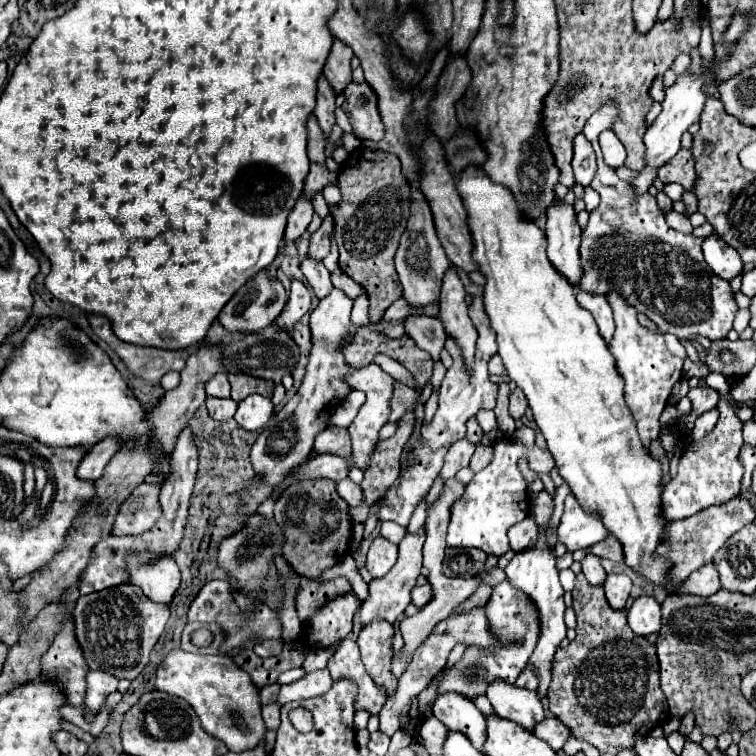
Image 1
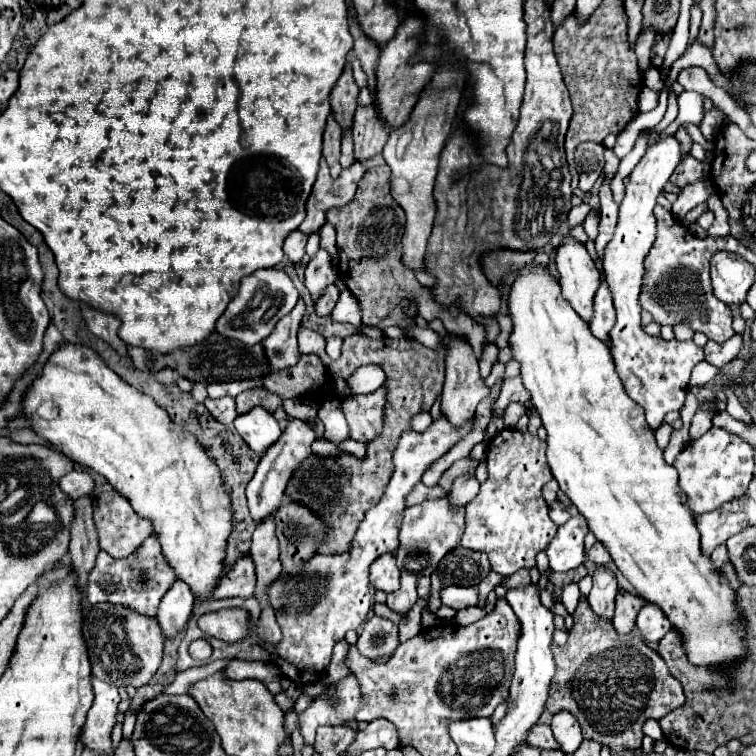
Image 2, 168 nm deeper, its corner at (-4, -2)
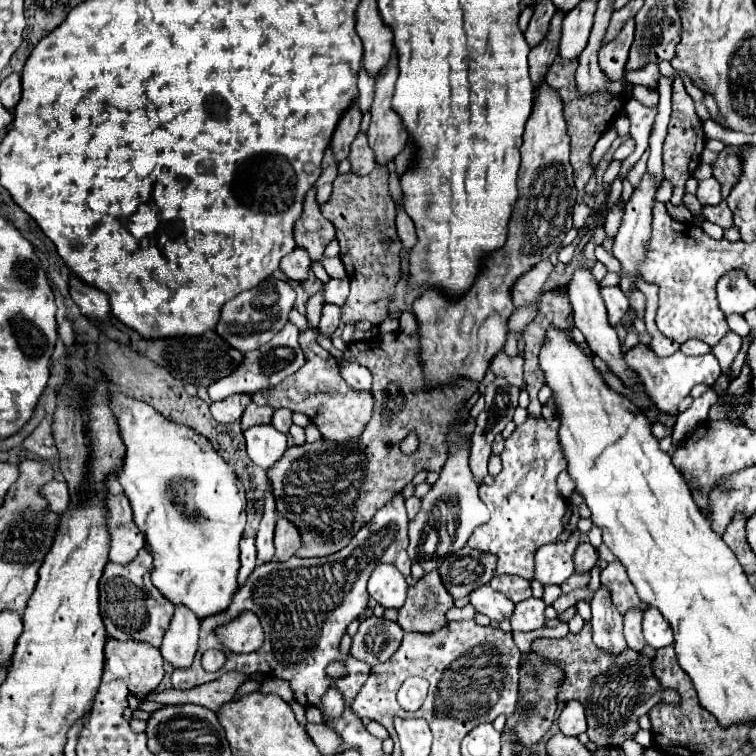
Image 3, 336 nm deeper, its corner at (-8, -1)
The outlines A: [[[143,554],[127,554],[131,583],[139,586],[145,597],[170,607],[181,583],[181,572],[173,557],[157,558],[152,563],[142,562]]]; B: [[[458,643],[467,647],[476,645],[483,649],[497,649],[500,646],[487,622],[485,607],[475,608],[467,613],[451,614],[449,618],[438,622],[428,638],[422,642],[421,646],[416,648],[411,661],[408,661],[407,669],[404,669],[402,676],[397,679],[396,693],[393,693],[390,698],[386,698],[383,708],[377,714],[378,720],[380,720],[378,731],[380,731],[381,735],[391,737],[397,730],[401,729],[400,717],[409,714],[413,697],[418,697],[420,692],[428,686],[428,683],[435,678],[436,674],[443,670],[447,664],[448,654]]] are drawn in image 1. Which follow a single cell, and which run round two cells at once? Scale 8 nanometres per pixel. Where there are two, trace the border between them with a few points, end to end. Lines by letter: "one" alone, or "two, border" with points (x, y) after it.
A: one
B: one

